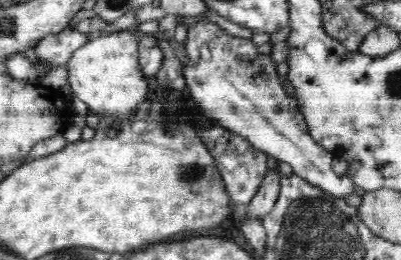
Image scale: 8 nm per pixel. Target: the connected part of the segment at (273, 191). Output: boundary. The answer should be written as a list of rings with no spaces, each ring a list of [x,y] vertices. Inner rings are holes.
[[[278,166],[272,171],[268,169],[261,181],[258,193],[245,206],[247,218],[254,218],[254,220],[264,219],[271,212],[275,202],[277,202],[277,198],[279,198],[279,178],[281,178],[281,175]]]

